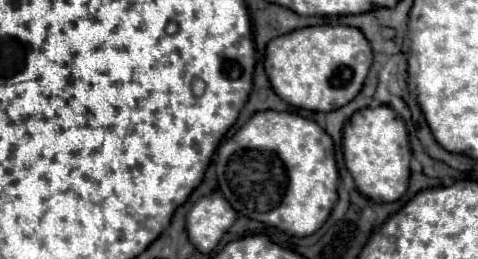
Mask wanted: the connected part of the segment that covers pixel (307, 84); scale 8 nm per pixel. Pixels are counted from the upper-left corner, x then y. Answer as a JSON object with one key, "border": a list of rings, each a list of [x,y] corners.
{"border":[[[317,25],[295,29],[267,45],[265,71],[275,93],[289,105],[309,111],[333,111],[349,103],[363,87],[373,63],[365,35],[355,27]]]}

